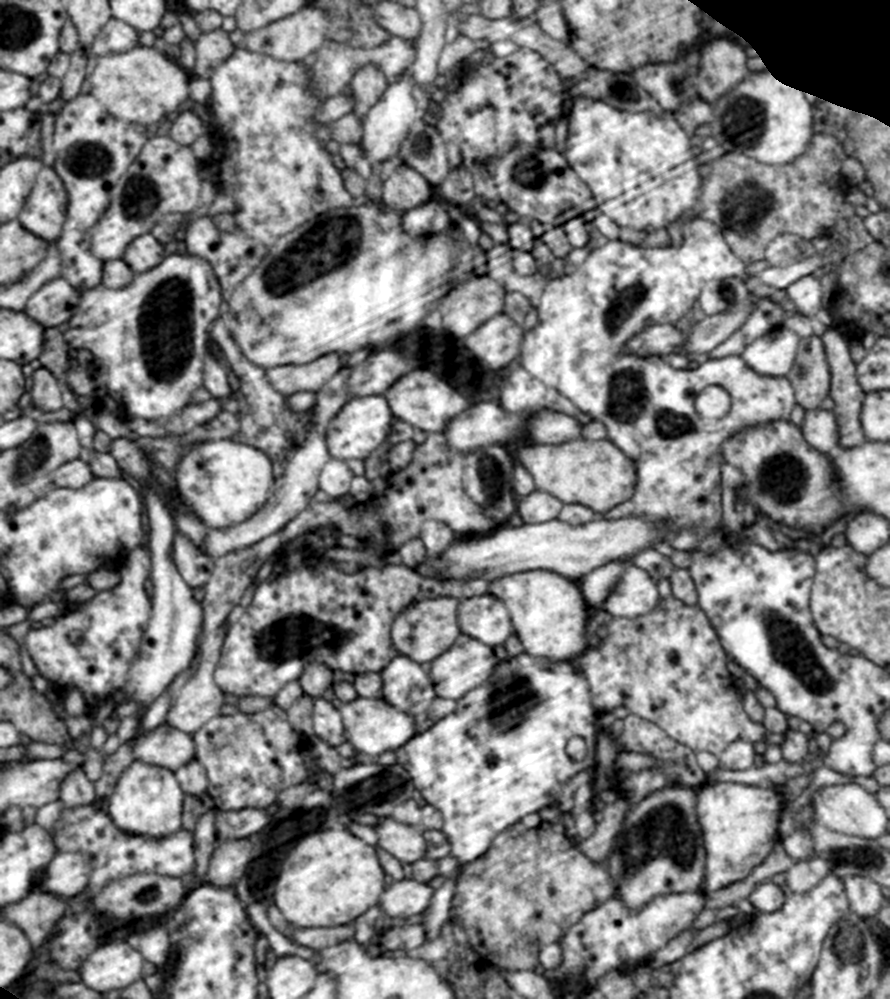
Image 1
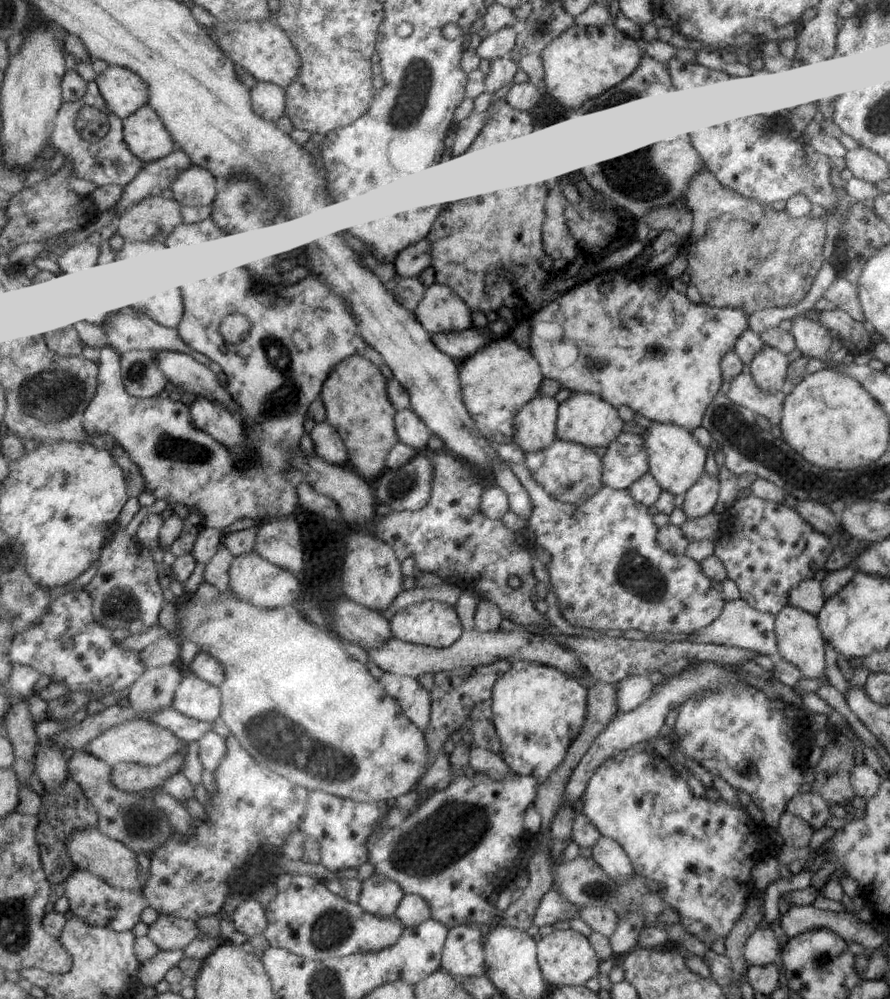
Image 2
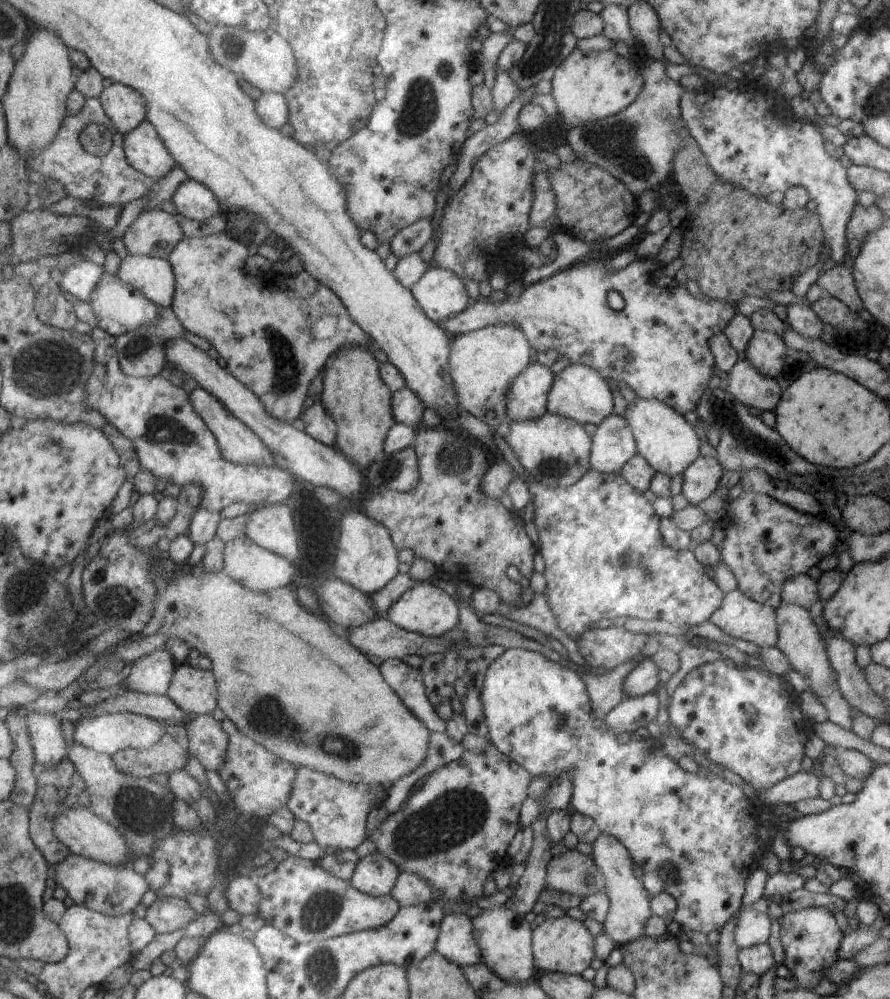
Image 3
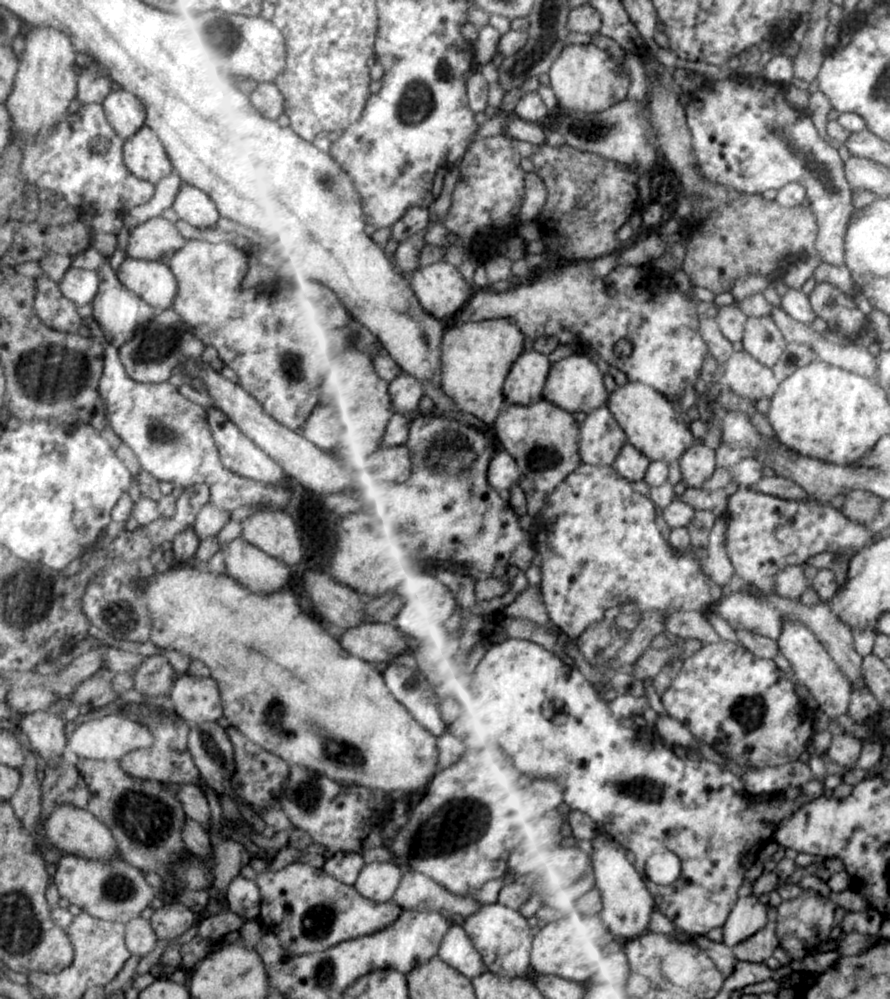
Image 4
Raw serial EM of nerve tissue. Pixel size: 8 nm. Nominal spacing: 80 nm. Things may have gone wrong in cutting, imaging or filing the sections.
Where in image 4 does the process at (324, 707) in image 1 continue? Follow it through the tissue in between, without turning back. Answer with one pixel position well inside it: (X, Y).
(697, 465)

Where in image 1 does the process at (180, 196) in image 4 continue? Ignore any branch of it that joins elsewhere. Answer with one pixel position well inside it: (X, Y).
(818, 428)

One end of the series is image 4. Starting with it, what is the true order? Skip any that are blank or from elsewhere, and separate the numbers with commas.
4, 3, 2, 1

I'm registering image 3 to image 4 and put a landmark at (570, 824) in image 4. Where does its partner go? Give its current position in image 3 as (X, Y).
(574, 831)

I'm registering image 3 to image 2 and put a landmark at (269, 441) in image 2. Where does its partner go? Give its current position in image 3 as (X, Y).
(265, 427)

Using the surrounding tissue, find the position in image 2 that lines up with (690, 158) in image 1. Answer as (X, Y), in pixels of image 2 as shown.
(33, 469)

